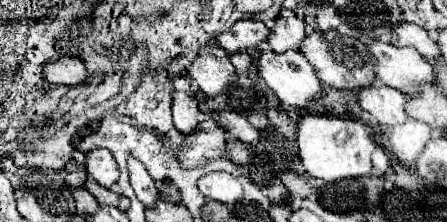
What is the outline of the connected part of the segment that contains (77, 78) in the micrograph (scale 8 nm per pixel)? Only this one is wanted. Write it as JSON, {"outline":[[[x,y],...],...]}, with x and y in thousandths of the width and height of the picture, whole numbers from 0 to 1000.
{"outline":[[[136,257],[123,284],[105,284],[96,302],[101,365],[128,383],[181,383],[199,347],[190,284],[177,257]]]}

